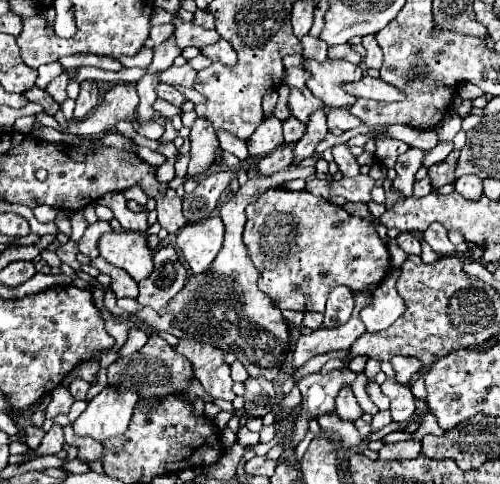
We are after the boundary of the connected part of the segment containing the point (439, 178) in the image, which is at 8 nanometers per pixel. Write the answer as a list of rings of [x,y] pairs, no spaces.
[[[452,150],[450,156],[448,156],[442,164],[434,164],[434,166],[428,170],[428,176],[430,176],[434,188],[440,188],[440,186],[450,184],[450,182],[454,180],[456,162],[458,162],[458,150]]]

